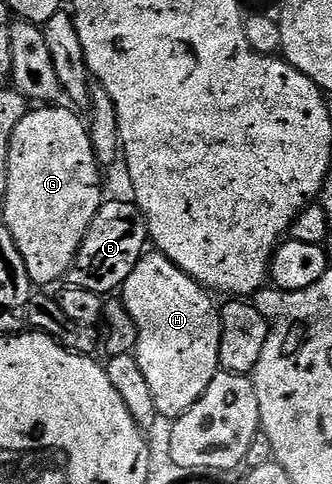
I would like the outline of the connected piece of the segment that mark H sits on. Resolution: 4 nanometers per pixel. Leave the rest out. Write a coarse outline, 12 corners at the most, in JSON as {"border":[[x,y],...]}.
{"border":[[157,250],[120,289],[159,417],[220,371],[215,297]]}

